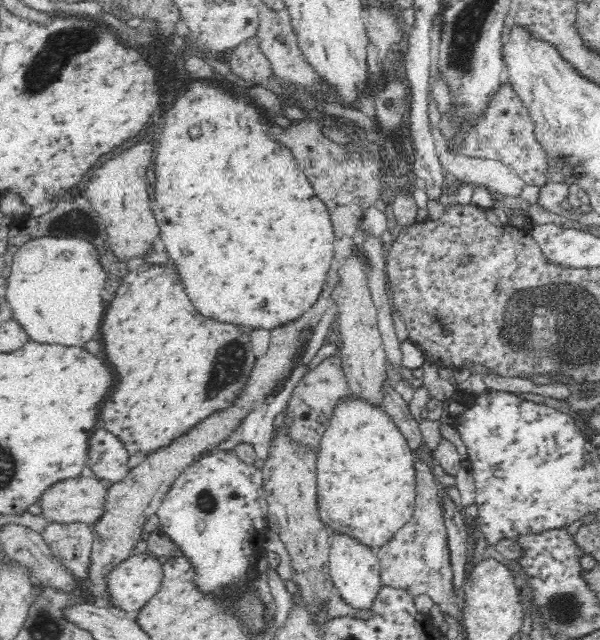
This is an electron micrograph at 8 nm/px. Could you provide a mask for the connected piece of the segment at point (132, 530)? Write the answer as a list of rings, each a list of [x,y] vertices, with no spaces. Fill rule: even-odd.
[[[297,319],[276,325],[270,329],[271,339],[268,348],[261,356],[256,356],[249,377],[246,377],[245,386],[241,393],[227,404],[225,409],[211,413],[203,421],[197,422],[187,433],[173,440],[166,447],[159,448],[153,453],[146,454],[146,458],[135,468],[129,470],[127,475],[108,487],[101,517],[91,525],[93,541],[89,565],[86,569],[86,581],[84,582],[88,599],[96,604],[109,608],[109,610],[123,615],[120,609],[116,609],[111,598],[111,592],[107,588],[107,577],[129,559],[141,541],[143,527],[149,521],[151,515],[158,512],[161,503],[175,479],[198,459],[201,453],[209,452],[209,449],[217,445],[225,444],[236,431],[237,427],[251,414],[261,403],[268,403],[274,397],[281,386],[288,380],[293,369],[310,354],[314,347],[313,339],[316,330],[310,328],[304,319]]]

